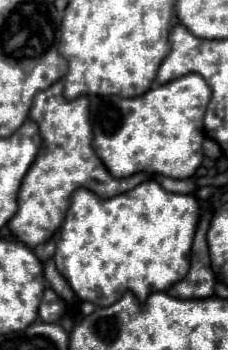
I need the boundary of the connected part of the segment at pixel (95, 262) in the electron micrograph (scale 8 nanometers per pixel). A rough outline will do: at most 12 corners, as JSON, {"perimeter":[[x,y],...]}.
{"perimeter":[[77,189],[53,259],[81,301],[187,275],[195,197]]}

